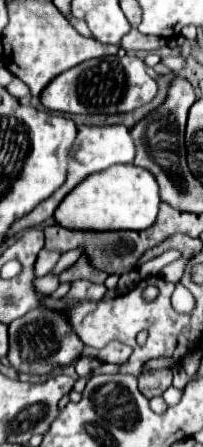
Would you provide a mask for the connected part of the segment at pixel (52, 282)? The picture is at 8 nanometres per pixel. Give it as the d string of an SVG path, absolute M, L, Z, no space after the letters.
M45 275L45 277L39 277L35 279L35 287L41 291L41 293L53 293L59 285L59 279L55 275Z

